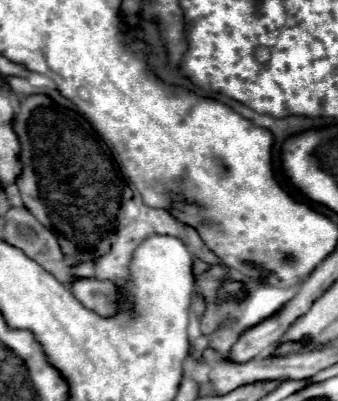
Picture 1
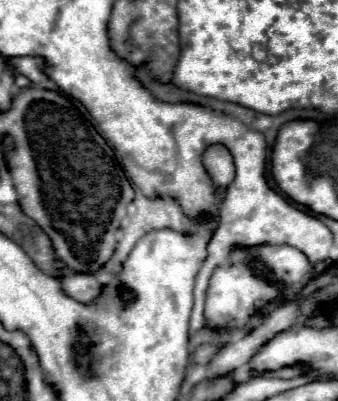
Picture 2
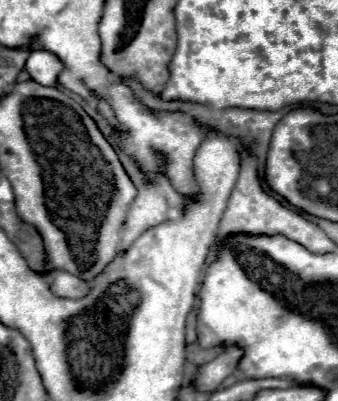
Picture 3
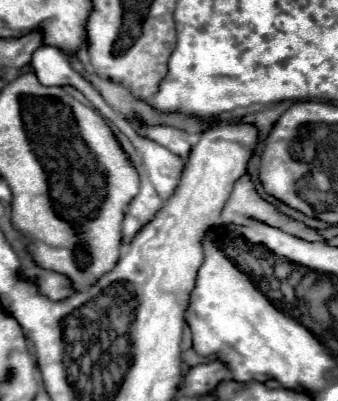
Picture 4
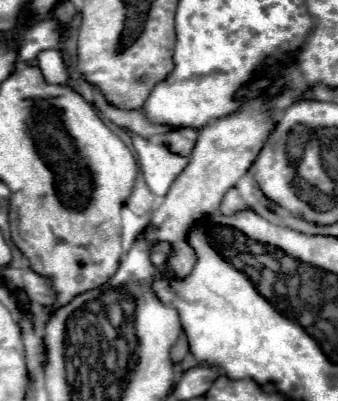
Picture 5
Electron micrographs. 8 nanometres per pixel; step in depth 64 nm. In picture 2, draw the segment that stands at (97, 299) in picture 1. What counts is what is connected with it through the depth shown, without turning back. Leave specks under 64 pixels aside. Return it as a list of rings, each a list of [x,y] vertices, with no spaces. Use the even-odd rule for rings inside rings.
[[[64,272],[58,280],[62,286],[62,292],[74,300],[94,300],[100,292],[100,284],[94,280],[94,276]]]

